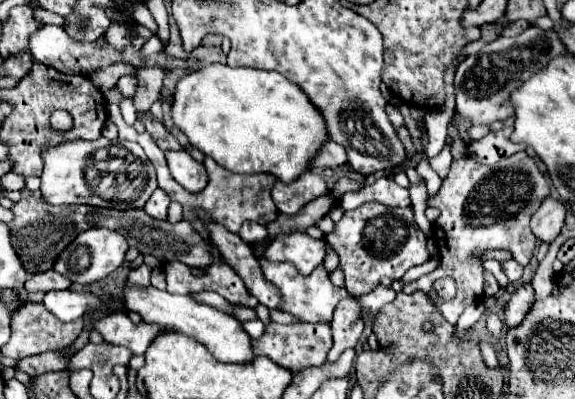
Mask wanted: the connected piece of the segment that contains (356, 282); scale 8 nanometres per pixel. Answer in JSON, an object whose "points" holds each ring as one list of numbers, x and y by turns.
{"points":[[367,202,351,212,345,212,335,224,335,230,325,236,325,240,339,256,339,268,345,274,347,292,351,296,373,292,383,276,399,280,409,268,419,266,431,258,425,246,427,236,415,224,413,210,391,208,379,202]]}

